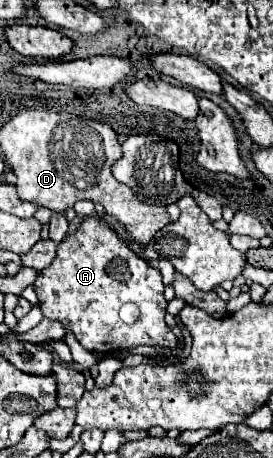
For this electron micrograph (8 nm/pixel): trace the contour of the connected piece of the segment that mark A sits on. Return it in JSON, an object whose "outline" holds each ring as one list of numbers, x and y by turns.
{"outline":[[95,216,85,218,81,228,59,244,53,264,39,272,33,288,39,296,39,308,43,312,43,318,61,322,61,326,65,330,71,330,77,342,89,352,97,352,101,356,115,356,121,350,143,344,163,348,177,346,175,334,163,320,167,300,163,298,161,272,151,268,143,258,139,258,123,240,119,240,119,236,109,224]]}

